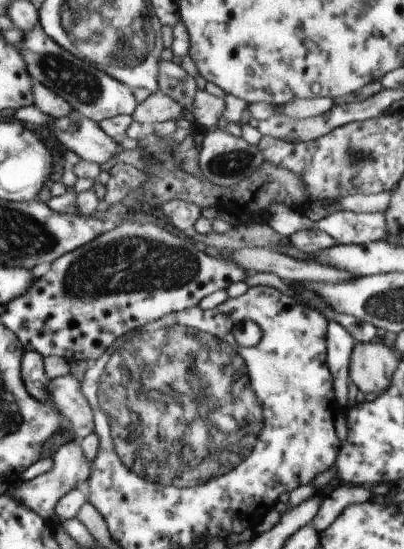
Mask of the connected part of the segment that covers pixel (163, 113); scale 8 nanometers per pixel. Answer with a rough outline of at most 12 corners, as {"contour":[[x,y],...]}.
{"contour":[[160,91],[150,93],[131,115],[145,128],[174,120],[181,106]]}

